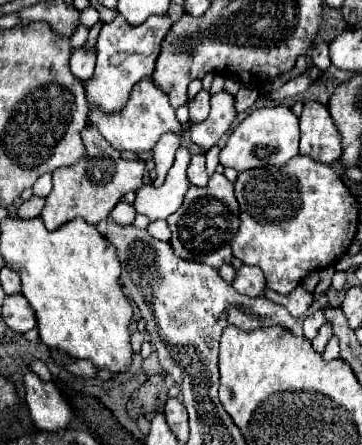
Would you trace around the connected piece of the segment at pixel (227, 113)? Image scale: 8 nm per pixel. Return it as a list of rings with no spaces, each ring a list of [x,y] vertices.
[[[219,92],[211,96],[211,114],[201,124],[191,124],[189,131],[192,141],[201,146],[203,150],[209,150],[219,142],[221,136],[227,134],[227,130],[233,126],[237,118],[235,110],[235,96],[227,92]]]

